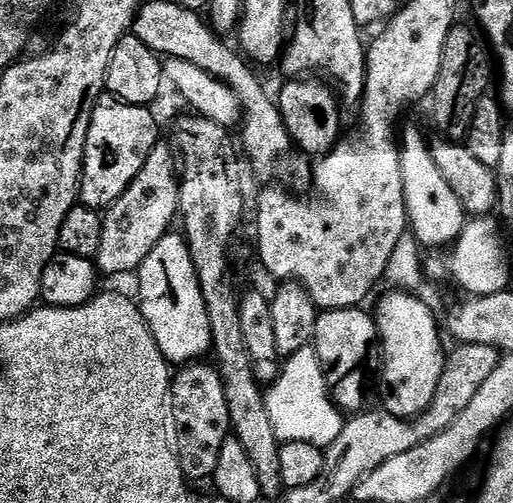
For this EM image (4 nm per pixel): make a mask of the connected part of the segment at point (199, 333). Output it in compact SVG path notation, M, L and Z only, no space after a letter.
M175 233L166 234L157 248L153 248L153 252L149 252L149 256L145 256L139 265L137 301L145 324L153 340L157 340L157 348L161 348L165 360L168 364L182 368L206 359L203 357L212 353L212 345L205 298L202 296L198 274L194 270L190 248L184 235Z

